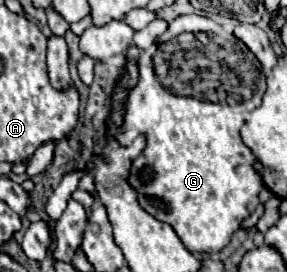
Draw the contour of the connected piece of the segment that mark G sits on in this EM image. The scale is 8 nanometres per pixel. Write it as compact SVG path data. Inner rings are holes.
M182 16L170 24L166 34L156 38L154 54L140 54L138 68L140 80L128 96L124 128L116 130L120 144L130 144L138 134L148 136L142 156L132 162L130 184L140 194L140 206L156 220L170 224L190 252L220 252L240 228L242 220L256 210L258 194L264 188L262 166L240 138L240 126L246 114L260 106L266 92L262 66L240 40L234 36L228 38L218 24L202 16ZM228 76L236 76L240 82L228 84Z

